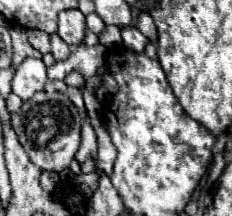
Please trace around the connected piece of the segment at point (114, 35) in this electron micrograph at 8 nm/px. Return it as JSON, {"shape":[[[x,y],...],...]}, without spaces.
{"shape":[[[108,25],[106,31],[98,37],[100,43],[104,47],[110,47],[110,45],[118,45],[122,39],[120,39],[120,27],[114,27],[114,25]]]}

